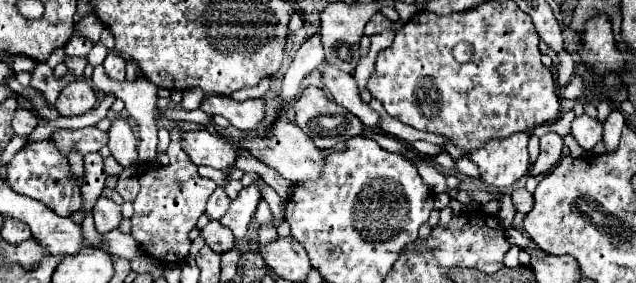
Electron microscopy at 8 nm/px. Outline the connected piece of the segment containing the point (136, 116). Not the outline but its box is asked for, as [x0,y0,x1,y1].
[92,65,158,161]

